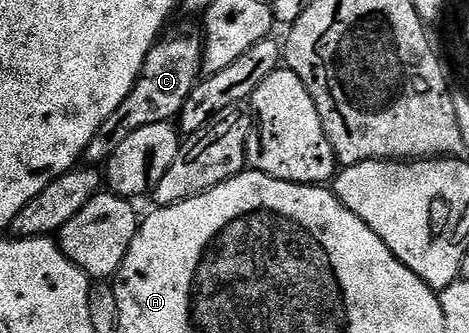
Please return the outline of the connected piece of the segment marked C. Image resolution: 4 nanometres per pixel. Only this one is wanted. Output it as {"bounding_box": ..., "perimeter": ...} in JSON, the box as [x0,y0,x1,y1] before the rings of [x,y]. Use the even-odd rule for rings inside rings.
{"bounding_box":[85,34,203,165],"perimeter":[[[202,34],[175,35],[172,39],[160,38],[147,55],[145,65],[141,69],[139,79],[133,85],[129,97],[117,105],[117,109],[97,129],[93,141],[88,145],[85,159],[91,165],[106,164],[107,158],[129,137],[129,133],[137,133],[144,125],[157,125],[174,120],[179,110],[185,105],[189,93],[201,78],[203,70],[203,37]]]}

